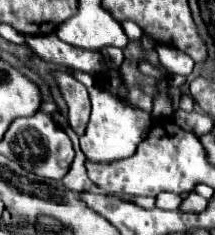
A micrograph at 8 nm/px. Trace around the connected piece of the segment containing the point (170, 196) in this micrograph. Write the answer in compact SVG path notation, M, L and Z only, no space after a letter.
M161 192L156 196L156 207L164 210L177 209L181 202L182 197L171 192Z

